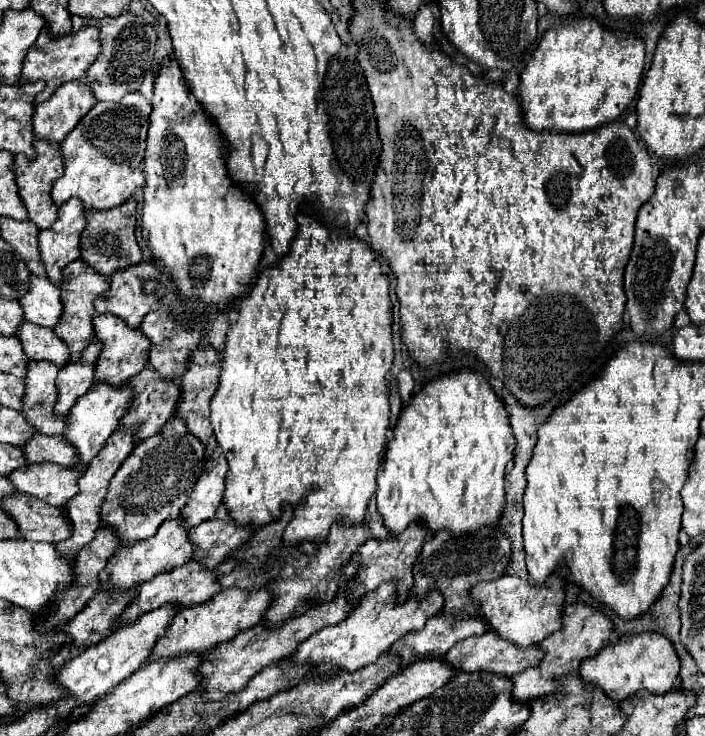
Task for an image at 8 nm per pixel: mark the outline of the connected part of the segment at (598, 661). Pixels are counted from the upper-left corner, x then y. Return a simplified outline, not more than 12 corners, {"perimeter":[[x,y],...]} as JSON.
{"perimeter":[[662,634],[608,644],[580,664],[584,686],[622,702],[670,692],[680,660]]}

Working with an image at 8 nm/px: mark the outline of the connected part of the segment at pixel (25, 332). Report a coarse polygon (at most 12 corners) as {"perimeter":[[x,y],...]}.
{"perimeter":[[24,320],[18,326],[28,360],[68,362],[68,346],[52,328]]}

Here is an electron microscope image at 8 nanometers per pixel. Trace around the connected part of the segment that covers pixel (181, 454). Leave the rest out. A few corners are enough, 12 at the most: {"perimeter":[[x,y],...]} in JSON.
{"perimeter":[[180,418],[108,484],[100,524],[120,546],[176,520],[204,468]]}

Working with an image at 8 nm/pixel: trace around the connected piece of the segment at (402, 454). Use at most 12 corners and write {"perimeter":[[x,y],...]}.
{"perimeter":[[480,372],[426,384],[378,470],[390,534],[498,526],[516,438]]}

